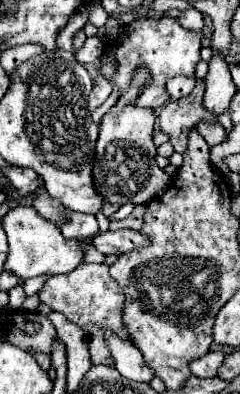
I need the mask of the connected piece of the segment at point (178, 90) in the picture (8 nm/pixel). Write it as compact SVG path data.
M184 75L172 77L172 79L168 79L168 83L166 83L166 91L168 91L170 99L176 101L176 99L180 99L180 97L190 95L190 91L194 89L194 83L196 83L194 77L184 77Z

